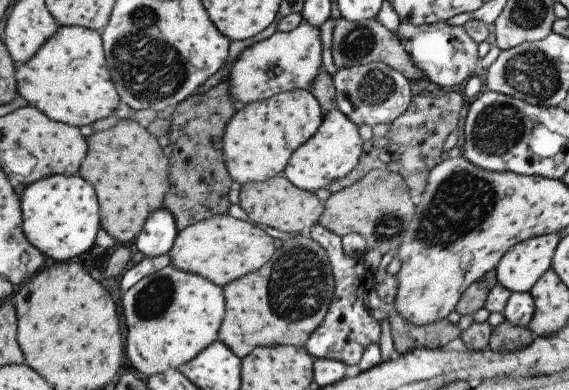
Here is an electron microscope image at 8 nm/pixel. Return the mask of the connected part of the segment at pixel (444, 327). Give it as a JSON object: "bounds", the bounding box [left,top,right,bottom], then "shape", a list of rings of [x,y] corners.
{"bounds":[388,308,461,355],"shape":[[[393,308],[388,309],[388,322],[393,348],[403,355],[416,347],[441,349],[450,340],[458,338],[461,330],[456,324],[442,319],[424,327],[417,327],[405,321]]]}

